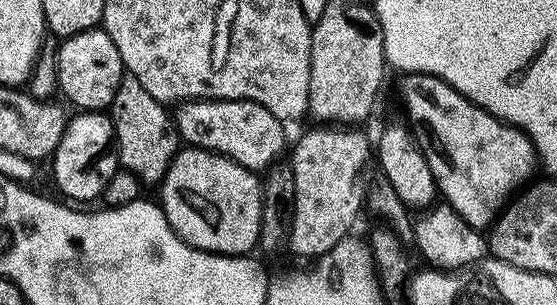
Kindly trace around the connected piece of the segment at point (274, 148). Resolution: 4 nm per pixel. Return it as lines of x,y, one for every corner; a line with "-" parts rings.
190,99
176,108
175,122
182,144
213,151
254,173
268,172
278,162
277,155
287,151
286,124
250,99

